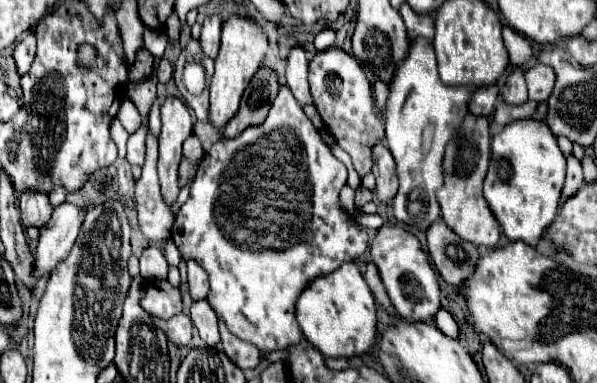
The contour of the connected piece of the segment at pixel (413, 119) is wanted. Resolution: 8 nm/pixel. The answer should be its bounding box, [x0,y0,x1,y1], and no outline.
[386,39,472,231]

